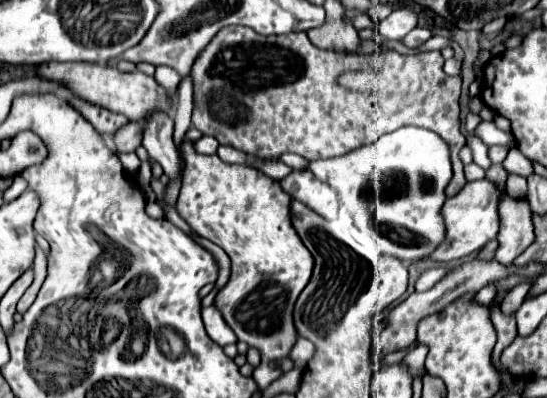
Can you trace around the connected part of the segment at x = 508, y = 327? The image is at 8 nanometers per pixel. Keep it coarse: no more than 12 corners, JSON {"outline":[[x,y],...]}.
{"outline":[[499,309],[491,315],[497,329],[493,359],[501,367],[501,351],[517,335],[515,319]]}

